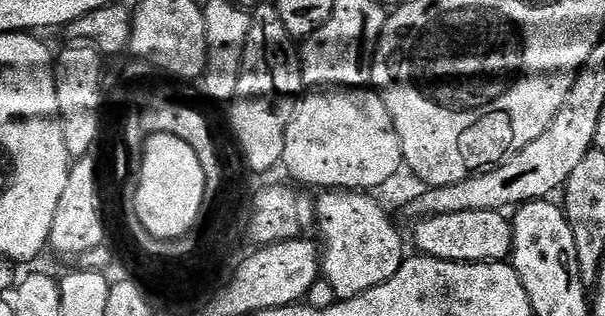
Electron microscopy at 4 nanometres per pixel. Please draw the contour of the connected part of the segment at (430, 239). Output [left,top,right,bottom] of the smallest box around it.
[415,210,513,264]

